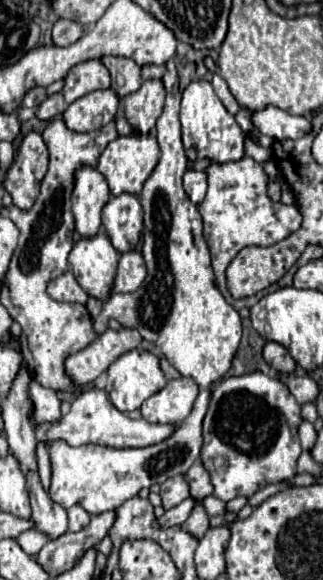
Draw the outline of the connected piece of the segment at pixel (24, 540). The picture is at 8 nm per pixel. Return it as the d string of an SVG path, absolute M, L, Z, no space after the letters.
M26 530L20 536L16 536L16 542L26 554L38 556L40 548L48 542L48 538L44 538L44 534L36 534L36 530Z

